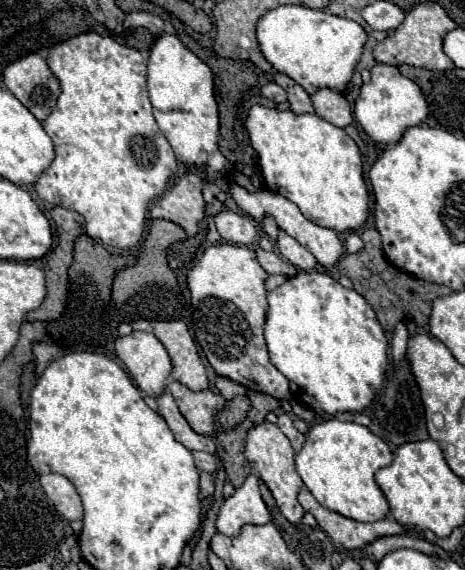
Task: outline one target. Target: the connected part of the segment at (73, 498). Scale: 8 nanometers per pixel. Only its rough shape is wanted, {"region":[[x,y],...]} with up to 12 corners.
{"region":[[43,474],[41,486],[67,520],[83,518],[81,496],[63,474]]}

